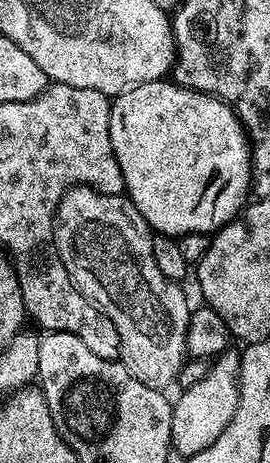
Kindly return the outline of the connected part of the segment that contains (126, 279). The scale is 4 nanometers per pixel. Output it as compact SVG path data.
M71 187L58 203L58 213L54 217L54 244L62 264L68 269L70 279L79 291L95 303L116 325L120 337L122 362L140 381L149 387L166 389L177 380L182 364L188 359L186 353L186 330L192 310L192 303L186 300L179 284L166 279L156 266L152 253L154 235L144 221L140 209L125 194L105 195L91 187Z

